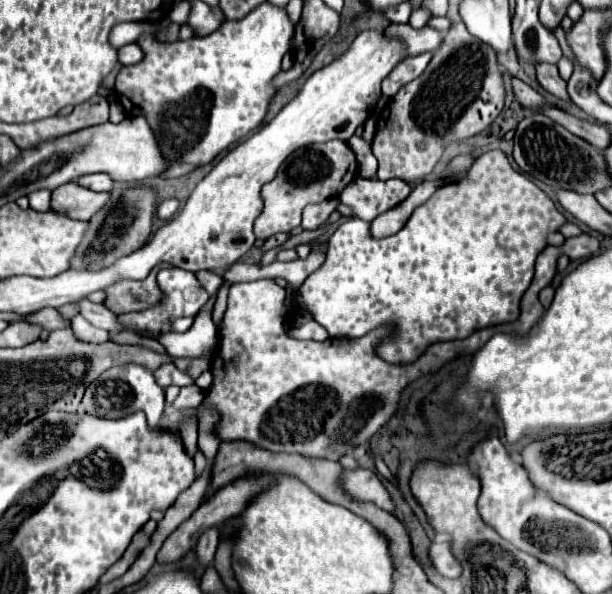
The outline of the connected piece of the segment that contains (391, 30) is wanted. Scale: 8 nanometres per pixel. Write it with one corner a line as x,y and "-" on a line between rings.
408,23
406,25
388,25
386,27
386,37
388,39
398,39
402,41
406,55
414,57
420,53
428,53
428,51
436,51
442,43
442,33
432,29
432,27
422,27
422,29
412,29

